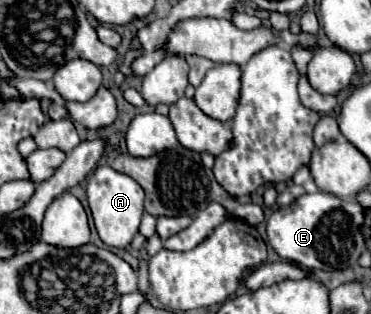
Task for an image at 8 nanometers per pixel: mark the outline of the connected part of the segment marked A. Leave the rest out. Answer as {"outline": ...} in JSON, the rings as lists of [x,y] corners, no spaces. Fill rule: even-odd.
{"outline":[[[99,165],[87,183],[87,199],[89,207],[95,219],[95,229],[101,237],[101,241],[107,247],[127,247],[133,239],[133,235],[139,229],[139,221],[143,215],[143,199],[145,193],[137,181],[133,181],[129,175],[119,173],[111,169],[109,165]]]}

